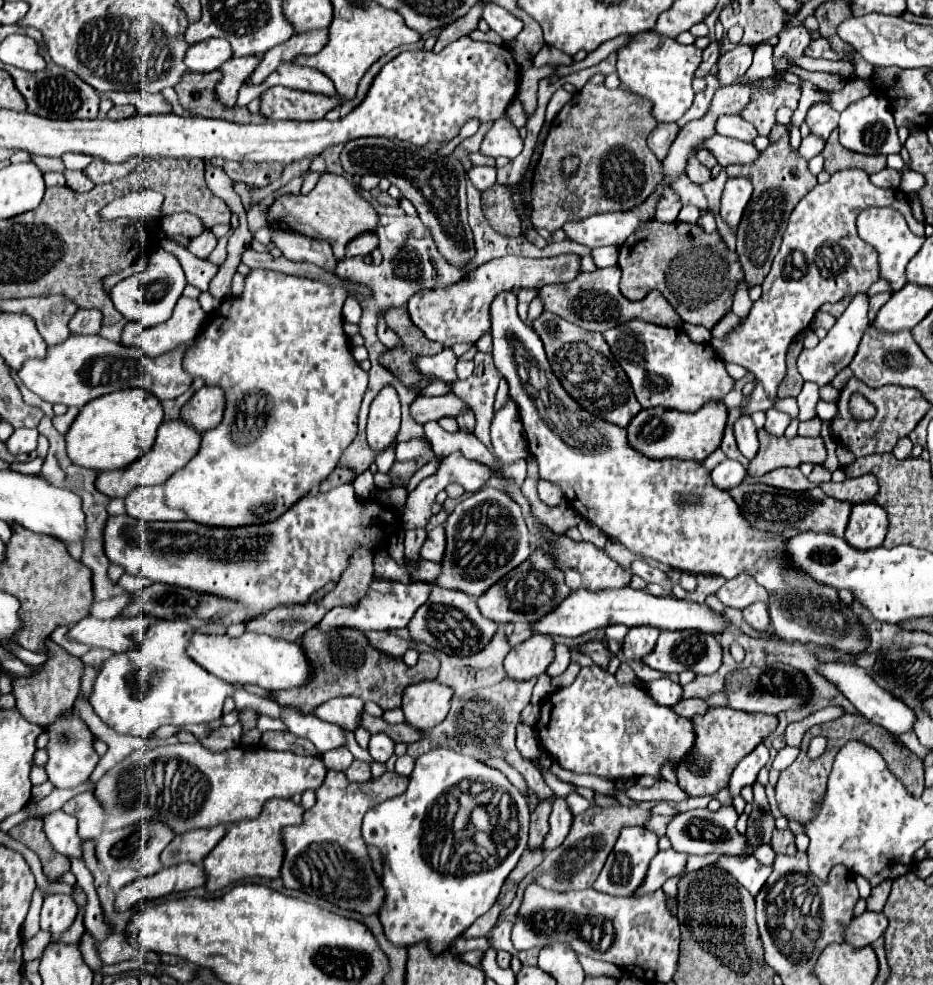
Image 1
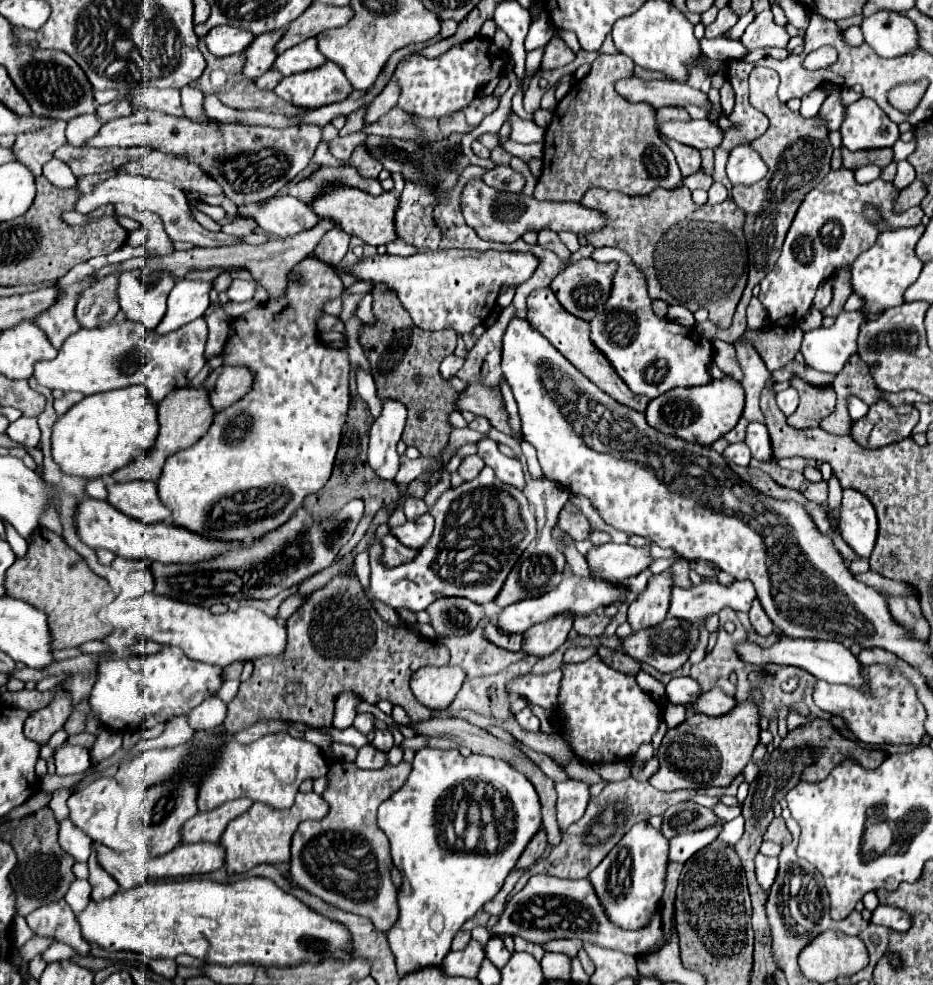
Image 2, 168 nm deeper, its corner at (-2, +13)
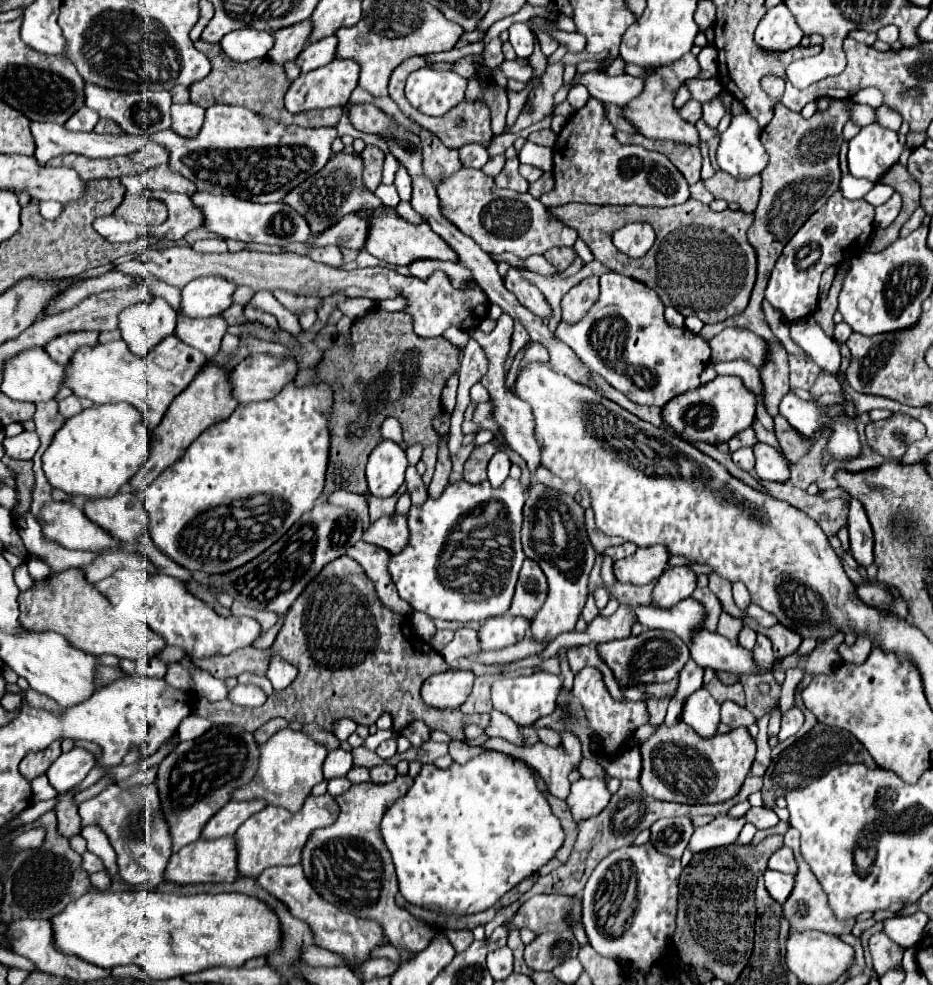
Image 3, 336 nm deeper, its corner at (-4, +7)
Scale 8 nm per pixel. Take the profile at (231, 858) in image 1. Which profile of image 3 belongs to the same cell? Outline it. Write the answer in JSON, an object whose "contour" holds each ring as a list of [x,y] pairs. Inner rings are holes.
{"contour":[[[310,794],[306,798],[302,810],[298,810],[296,814],[292,814],[284,808],[278,808],[278,806],[266,806],[264,810],[260,810],[252,818],[248,818],[234,834],[236,844],[238,844],[238,870],[240,870],[240,874],[256,878],[262,870],[266,870],[270,866],[298,864],[308,836],[316,828],[326,828],[326,826],[334,824],[334,820],[336,820],[334,806],[336,806],[336,816],[338,816],[338,804],[330,794],[322,794],[322,796]]]}

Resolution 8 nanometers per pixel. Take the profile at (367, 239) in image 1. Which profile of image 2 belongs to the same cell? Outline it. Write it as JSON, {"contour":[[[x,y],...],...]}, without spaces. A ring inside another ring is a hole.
{"contour":[[[332,228],[330,232],[326,232],[326,236],[322,236],[322,240],[318,242],[318,246],[314,248],[314,256],[326,264],[338,266],[338,262],[344,258],[348,244],[350,244],[350,234],[342,232],[340,228]]]}

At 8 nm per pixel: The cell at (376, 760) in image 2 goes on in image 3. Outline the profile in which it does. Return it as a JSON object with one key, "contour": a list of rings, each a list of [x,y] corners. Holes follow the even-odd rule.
{"contour":[[[380,764],[380,766],[374,766],[370,770],[370,776],[376,784],[386,784],[386,782],[392,782],[396,778],[396,768],[390,764]]]}

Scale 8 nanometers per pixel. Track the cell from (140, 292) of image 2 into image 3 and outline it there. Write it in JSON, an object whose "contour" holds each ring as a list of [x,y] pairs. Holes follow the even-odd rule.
{"contour":[[[152,298],[150,304],[134,304],[120,314],[120,334],[132,354],[144,356],[154,350],[160,340],[174,334],[176,312],[162,298]]]}

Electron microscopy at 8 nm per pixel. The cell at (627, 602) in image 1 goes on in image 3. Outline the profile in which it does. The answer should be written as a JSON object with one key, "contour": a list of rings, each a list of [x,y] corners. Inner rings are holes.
{"contour":[[[502,614],[496,618],[488,618],[478,628],[478,642],[482,650],[500,650],[520,642],[526,636],[528,620],[526,618],[512,618],[510,614]]]}

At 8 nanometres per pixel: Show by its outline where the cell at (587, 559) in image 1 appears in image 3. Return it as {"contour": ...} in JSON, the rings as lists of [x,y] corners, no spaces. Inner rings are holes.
{"contour":[[[656,544],[648,548],[638,548],[632,556],[614,562],[614,574],[620,582],[642,586],[660,578],[668,564],[668,558],[670,554],[666,546]]]}

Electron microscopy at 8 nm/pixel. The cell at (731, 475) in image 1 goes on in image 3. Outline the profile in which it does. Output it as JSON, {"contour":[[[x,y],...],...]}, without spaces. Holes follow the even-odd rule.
{"contour":[[[740,448],[740,450],[736,450],[732,454],[732,460],[734,460],[736,466],[740,466],[746,472],[750,472],[754,468],[754,452],[752,452],[752,448]]]}

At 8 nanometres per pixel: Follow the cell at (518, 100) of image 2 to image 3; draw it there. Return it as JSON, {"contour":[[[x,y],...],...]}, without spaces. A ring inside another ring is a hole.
{"contour":[[[514,24],[510,26],[508,32],[510,32],[510,44],[514,46],[518,60],[530,58],[534,52],[534,36],[530,28],[526,24]]]}

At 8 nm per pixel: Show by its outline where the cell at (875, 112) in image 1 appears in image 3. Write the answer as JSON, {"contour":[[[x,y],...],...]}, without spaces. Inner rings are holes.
{"contour":[[[880,124],[864,126],[860,134],[850,140],[848,148],[848,168],[852,176],[868,178],[878,184],[878,180],[890,170],[904,146],[898,142],[898,134]]]}

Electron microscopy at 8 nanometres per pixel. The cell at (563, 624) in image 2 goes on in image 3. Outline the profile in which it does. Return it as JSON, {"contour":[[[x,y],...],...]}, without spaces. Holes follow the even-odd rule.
{"contour":[[[532,480],[526,490],[520,540],[526,558],[534,560],[548,578],[548,598],[532,620],[532,638],[548,642],[558,634],[574,630],[590,594],[588,576],[596,562],[596,550],[584,530],[584,508],[572,496]]]}

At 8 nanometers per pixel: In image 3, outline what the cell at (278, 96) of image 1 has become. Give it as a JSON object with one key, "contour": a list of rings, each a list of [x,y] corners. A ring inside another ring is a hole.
{"contour":[[[336,58],[336,60],[332,60],[330,64],[326,64],[322,68],[316,68],[308,74],[300,74],[287,91],[284,97],[284,106],[287,110],[296,112],[296,114],[305,110],[344,107],[348,102],[348,98],[350,98],[350,94],[352,94],[352,90],[358,84],[358,74],[360,74],[360,66],[358,66],[356,60]]]}

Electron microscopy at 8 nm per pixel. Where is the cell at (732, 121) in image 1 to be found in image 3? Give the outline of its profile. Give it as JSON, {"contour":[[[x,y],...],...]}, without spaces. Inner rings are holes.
{"contour":[[[586,72],[586,74],[576,74],[570,84],[562,84],[562,88],[556,92],[554,100],[556,104],[564,102],[568,96],[570,88],[582,84],[588,88],[590,96],[594,96],[600,102],[614,102],[614,104],[626,104],[632,98],[636,98],[642,92],[642,80],[620,74],[620,76],[608,76],[606,72]]]}

